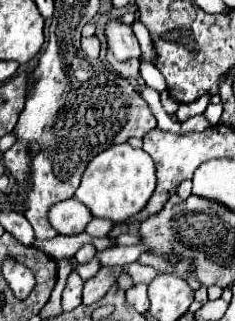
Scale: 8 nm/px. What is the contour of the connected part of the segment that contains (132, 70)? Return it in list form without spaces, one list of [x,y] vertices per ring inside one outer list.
[[[107,52],[107,60],[109,64],[113,66],[113,70],[123,76],[123,78],[139,78],[141,72],[139,72],[139,62],[133,62],[133,60],[127,60],[127,62],[119,62],[113,58],[111,52]]]

